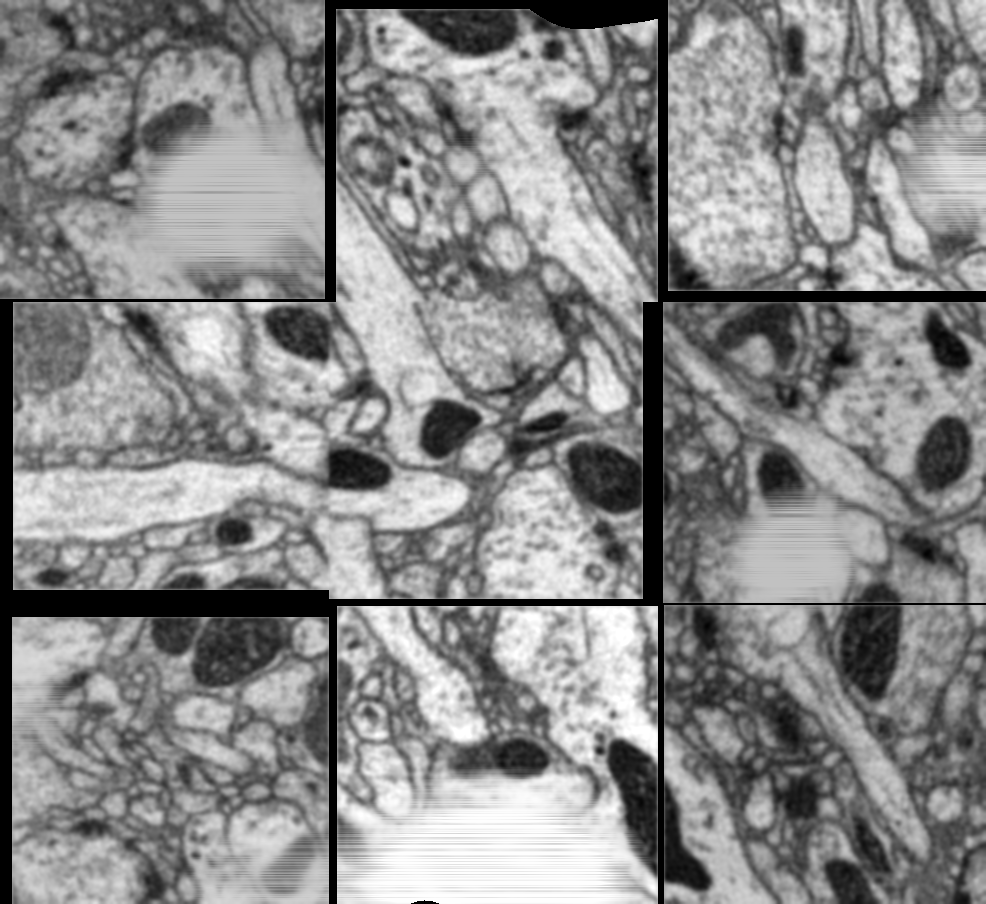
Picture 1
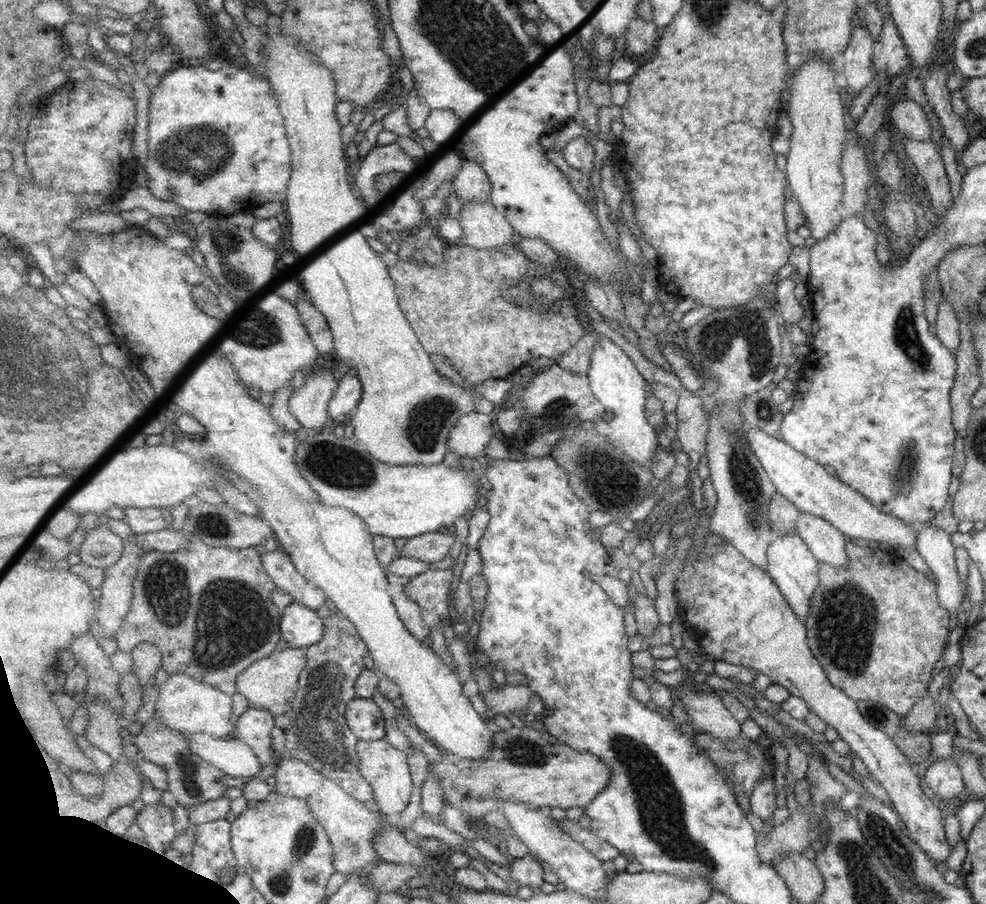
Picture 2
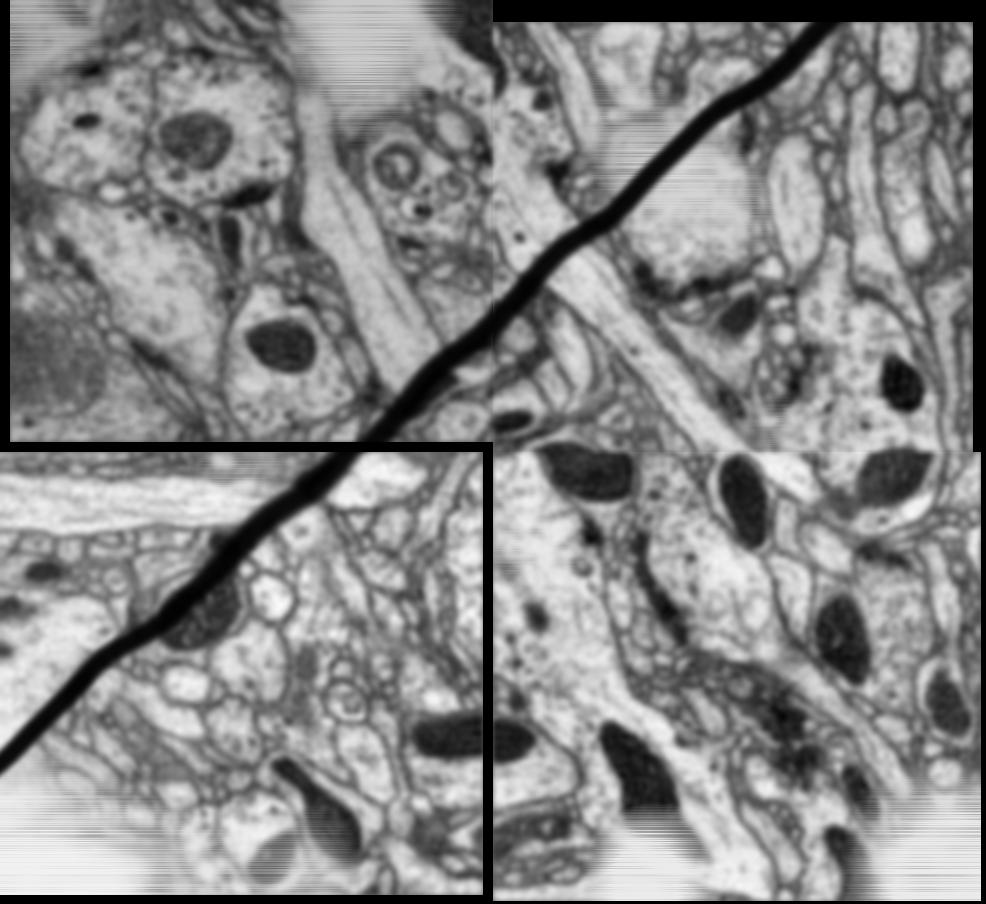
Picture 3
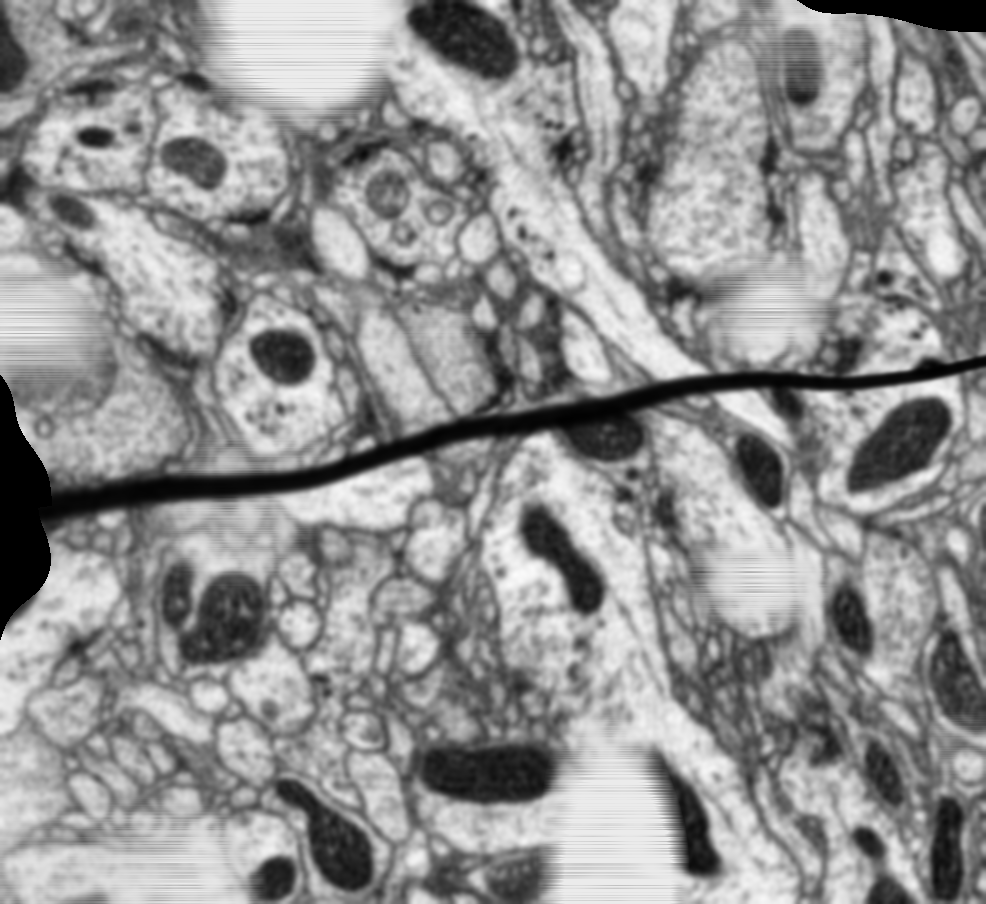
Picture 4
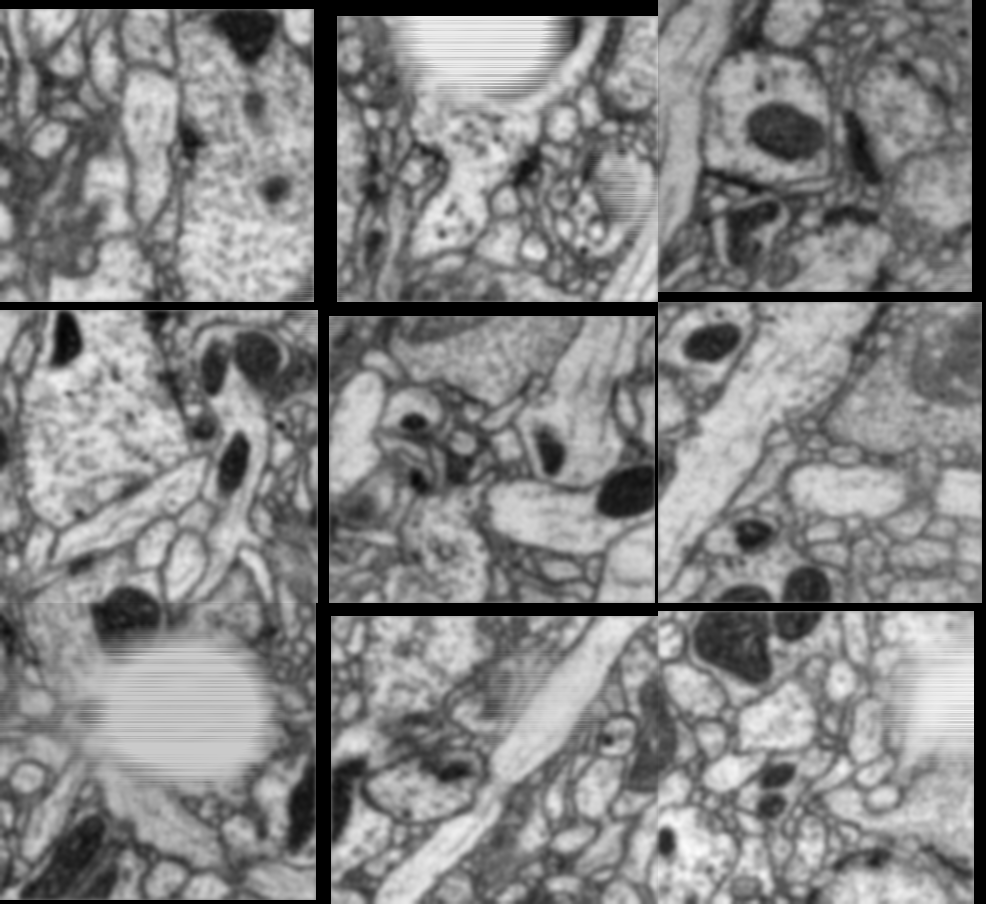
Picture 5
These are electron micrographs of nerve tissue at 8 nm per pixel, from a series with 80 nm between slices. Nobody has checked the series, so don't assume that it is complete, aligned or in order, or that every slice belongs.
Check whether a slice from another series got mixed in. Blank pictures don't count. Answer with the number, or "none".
none

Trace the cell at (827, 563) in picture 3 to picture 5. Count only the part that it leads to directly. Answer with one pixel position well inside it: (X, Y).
(151, 551)

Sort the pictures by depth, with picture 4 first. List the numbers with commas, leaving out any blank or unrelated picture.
4, 3, 1, 2, 5

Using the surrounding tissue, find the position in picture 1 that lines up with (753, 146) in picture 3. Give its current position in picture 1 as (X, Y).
(782, 148)

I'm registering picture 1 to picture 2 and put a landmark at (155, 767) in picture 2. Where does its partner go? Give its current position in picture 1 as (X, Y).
(151, 762)

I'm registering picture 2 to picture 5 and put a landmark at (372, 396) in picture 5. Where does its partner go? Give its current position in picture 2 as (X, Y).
(606, 377)

